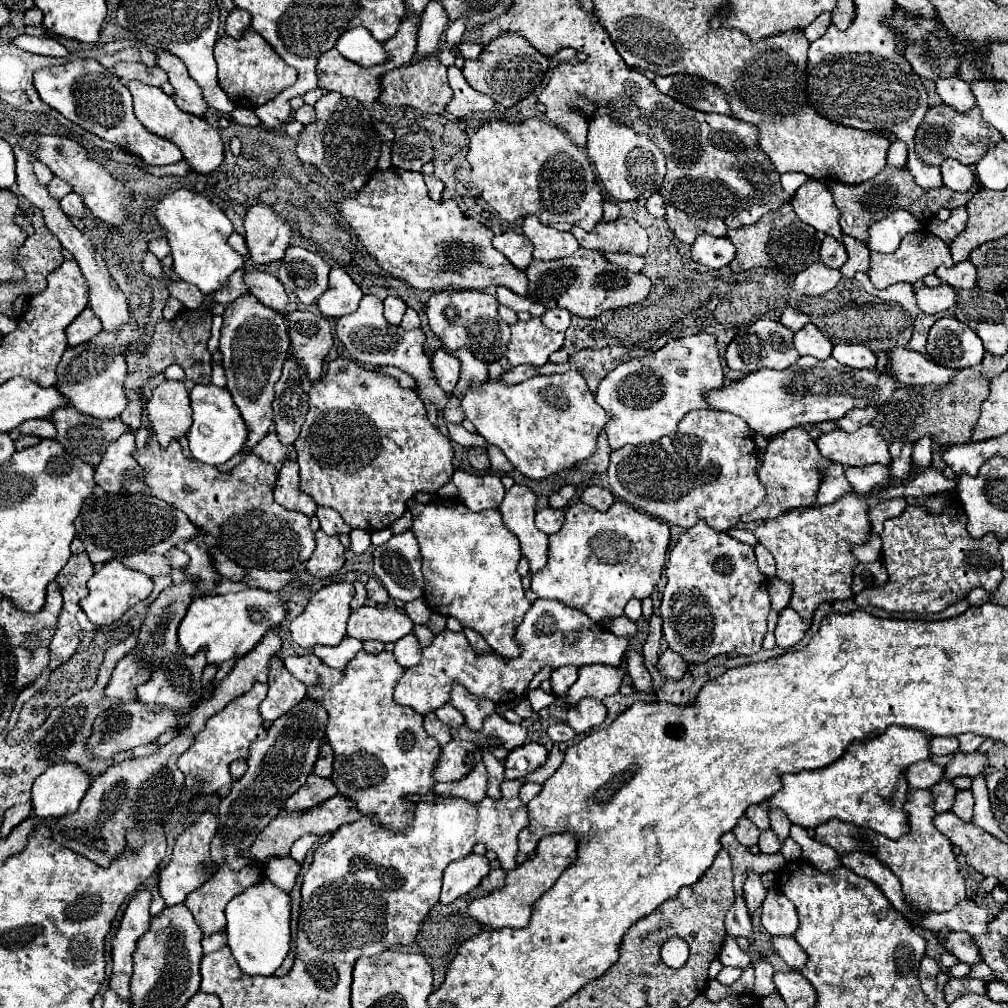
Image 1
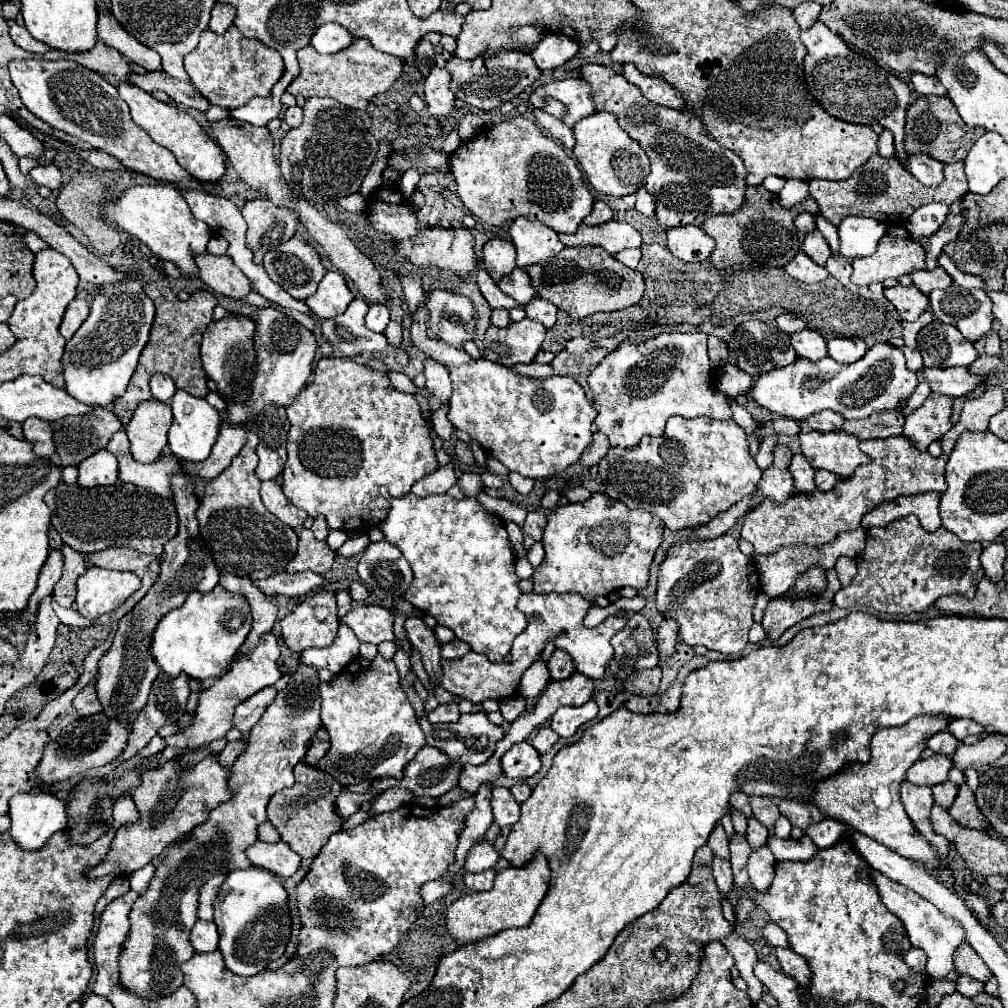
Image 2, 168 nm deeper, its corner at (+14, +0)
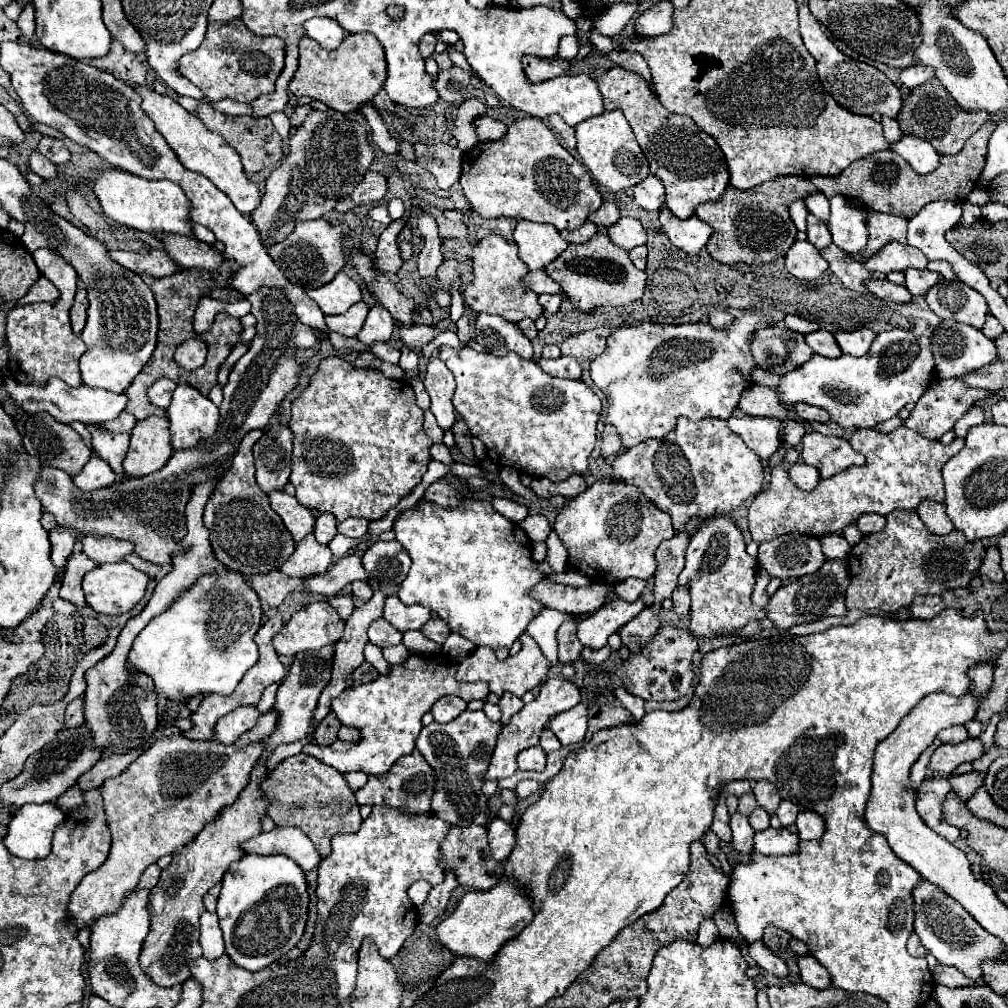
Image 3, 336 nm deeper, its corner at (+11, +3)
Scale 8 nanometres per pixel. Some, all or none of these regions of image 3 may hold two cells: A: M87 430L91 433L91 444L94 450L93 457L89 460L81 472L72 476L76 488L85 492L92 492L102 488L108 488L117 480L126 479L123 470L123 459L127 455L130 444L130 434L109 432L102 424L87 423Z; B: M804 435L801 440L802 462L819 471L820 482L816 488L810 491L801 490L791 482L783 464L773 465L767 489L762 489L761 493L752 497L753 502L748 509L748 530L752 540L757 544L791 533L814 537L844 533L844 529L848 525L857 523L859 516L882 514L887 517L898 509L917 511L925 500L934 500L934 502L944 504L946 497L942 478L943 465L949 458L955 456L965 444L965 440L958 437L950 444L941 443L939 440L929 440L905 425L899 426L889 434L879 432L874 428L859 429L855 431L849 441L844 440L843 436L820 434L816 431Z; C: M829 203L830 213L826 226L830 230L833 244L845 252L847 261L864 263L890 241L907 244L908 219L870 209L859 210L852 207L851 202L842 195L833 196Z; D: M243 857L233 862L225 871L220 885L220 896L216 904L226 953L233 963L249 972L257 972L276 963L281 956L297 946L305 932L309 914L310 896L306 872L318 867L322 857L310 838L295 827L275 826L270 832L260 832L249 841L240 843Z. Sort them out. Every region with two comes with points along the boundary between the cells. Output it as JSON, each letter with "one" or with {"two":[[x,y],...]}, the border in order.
{"A":{"two":[[95,455],[98,455],[108,465],[117,479]]},"B":{"two":[[848,441],[864,457],[864,462],[860,465],[851,465],[831,477],[820,479]]},"C":{"two":[[865,211],[866,243],[858,251],[845,253]]},"D":{"two":[[244,852],[259,854],[281,853],[290,857],[306,871]]}}

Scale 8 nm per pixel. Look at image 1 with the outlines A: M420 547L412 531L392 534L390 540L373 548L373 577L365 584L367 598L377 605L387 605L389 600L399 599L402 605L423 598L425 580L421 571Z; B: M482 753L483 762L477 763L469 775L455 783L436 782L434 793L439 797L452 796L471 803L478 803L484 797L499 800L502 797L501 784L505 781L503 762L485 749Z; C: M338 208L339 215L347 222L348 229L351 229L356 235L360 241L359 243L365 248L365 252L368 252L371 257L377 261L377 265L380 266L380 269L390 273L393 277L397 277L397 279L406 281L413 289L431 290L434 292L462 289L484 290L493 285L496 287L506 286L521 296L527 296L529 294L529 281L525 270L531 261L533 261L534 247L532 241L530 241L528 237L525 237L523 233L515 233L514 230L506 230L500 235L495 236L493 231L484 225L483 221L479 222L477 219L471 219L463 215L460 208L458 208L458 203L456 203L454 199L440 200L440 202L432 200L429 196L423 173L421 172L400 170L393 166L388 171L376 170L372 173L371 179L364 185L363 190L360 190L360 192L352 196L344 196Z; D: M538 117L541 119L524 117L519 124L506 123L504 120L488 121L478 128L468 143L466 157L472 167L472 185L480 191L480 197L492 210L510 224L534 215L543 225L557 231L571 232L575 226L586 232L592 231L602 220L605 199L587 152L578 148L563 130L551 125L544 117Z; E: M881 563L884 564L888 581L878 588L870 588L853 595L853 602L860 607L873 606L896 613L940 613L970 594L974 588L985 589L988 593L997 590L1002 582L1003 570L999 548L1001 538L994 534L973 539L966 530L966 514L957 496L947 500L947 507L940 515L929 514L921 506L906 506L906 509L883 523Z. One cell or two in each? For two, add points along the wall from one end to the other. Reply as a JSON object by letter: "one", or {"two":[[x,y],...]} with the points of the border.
{"A":{"two":[[374,575],[383,587],[391,598]]},"B":{"two":[[483,761],[488,776],[486,783],[487,796]]},"C":{"two":[[494,235],[492,244],[517,268],[524,270]]},"D":"one","E":"one"}

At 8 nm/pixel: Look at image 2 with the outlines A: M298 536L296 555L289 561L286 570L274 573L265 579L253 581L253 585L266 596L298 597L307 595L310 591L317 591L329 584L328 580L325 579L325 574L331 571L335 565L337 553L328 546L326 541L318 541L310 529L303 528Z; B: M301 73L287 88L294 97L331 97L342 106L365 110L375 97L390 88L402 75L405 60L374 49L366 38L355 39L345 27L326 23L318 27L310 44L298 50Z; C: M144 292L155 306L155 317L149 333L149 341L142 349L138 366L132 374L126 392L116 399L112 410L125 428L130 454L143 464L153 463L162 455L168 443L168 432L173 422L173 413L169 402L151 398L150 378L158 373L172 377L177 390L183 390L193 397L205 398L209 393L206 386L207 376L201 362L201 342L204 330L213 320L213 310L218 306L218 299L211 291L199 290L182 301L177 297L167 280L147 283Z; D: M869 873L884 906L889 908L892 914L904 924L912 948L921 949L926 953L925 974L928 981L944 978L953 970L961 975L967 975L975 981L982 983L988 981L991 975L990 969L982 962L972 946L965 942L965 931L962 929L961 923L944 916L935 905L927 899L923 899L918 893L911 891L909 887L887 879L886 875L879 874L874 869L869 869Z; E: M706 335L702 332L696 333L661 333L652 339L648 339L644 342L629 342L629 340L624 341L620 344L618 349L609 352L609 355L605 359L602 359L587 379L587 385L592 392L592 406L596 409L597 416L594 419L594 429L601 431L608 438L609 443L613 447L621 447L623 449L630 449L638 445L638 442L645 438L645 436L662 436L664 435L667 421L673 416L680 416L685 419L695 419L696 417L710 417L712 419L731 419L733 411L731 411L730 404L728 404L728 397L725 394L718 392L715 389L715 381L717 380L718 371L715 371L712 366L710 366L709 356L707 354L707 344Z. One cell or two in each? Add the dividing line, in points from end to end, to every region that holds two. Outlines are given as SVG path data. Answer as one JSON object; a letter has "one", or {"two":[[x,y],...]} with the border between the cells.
{"A":{"two":[[284,570],[288,572],[310,570],[324,576]]},"B":{"two":[[355,40],[346,48],[329,54],[319,52],[310,43]]},"C":{"two":[[150,398],[142,401],[135,408],[129,420],[123,426]]},"D":{"two":[[965,942],[952,953],[952,962],[955,969]]},"E":"one"}

